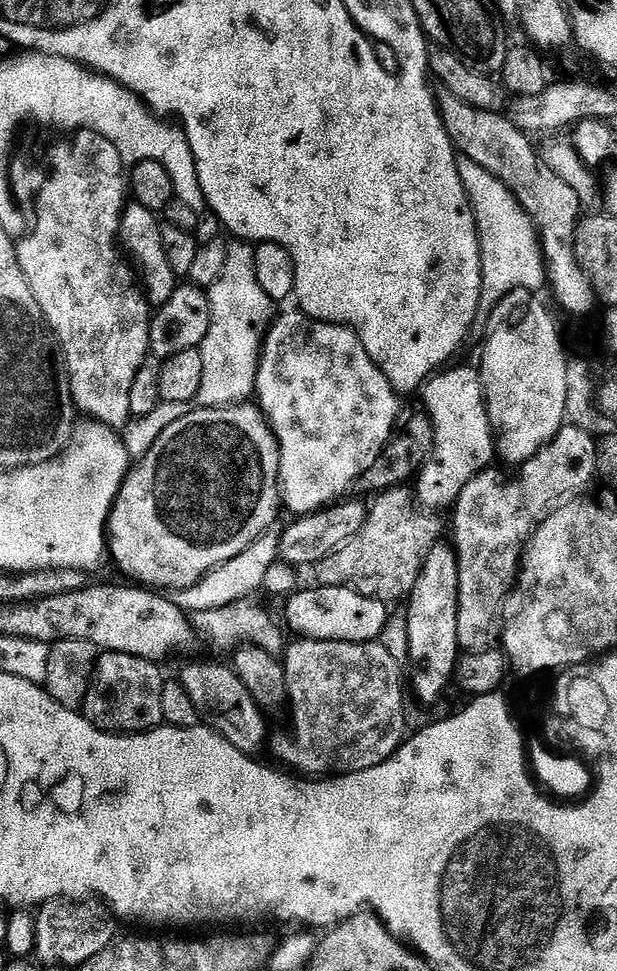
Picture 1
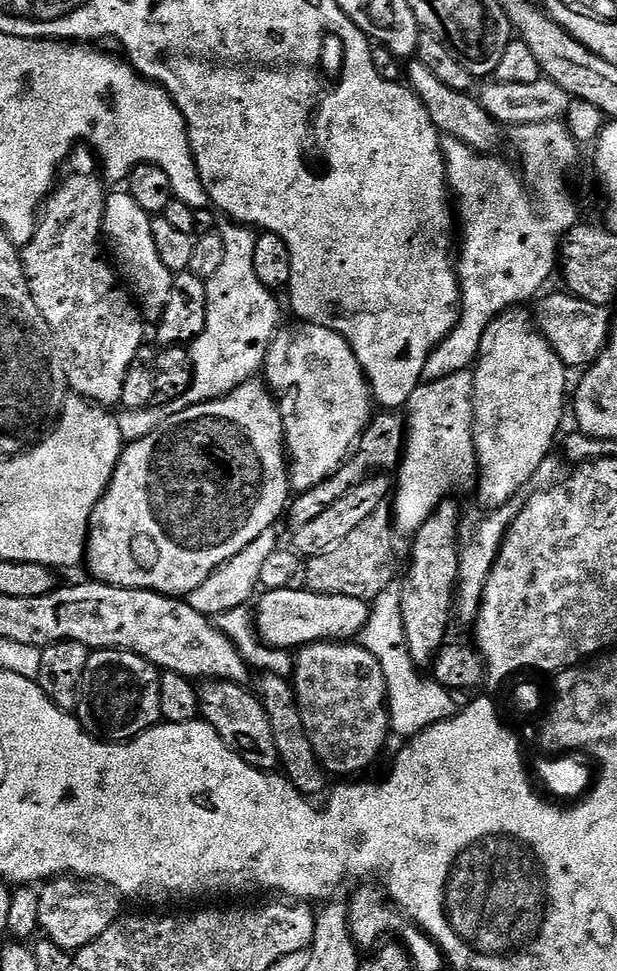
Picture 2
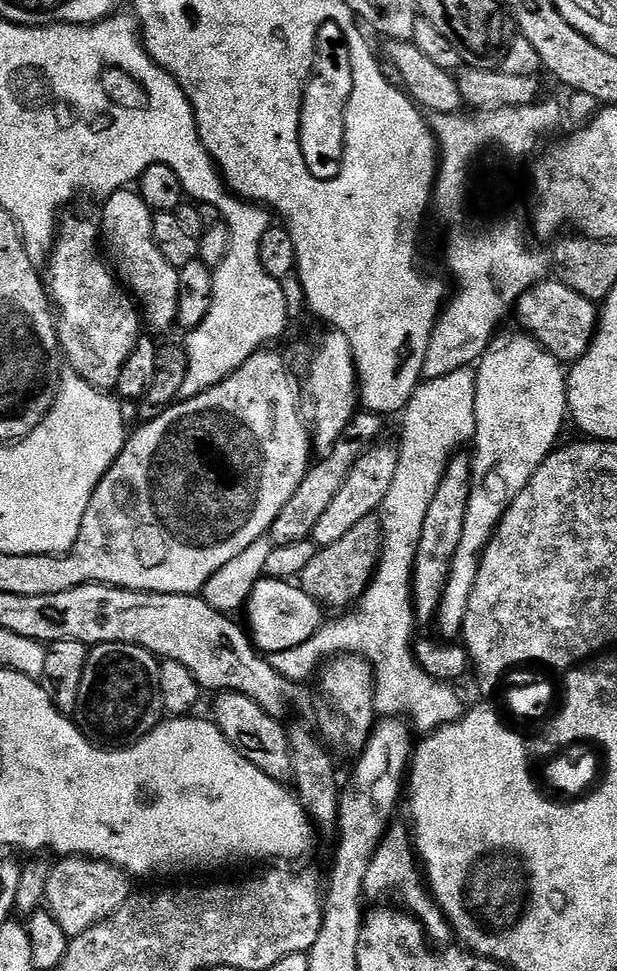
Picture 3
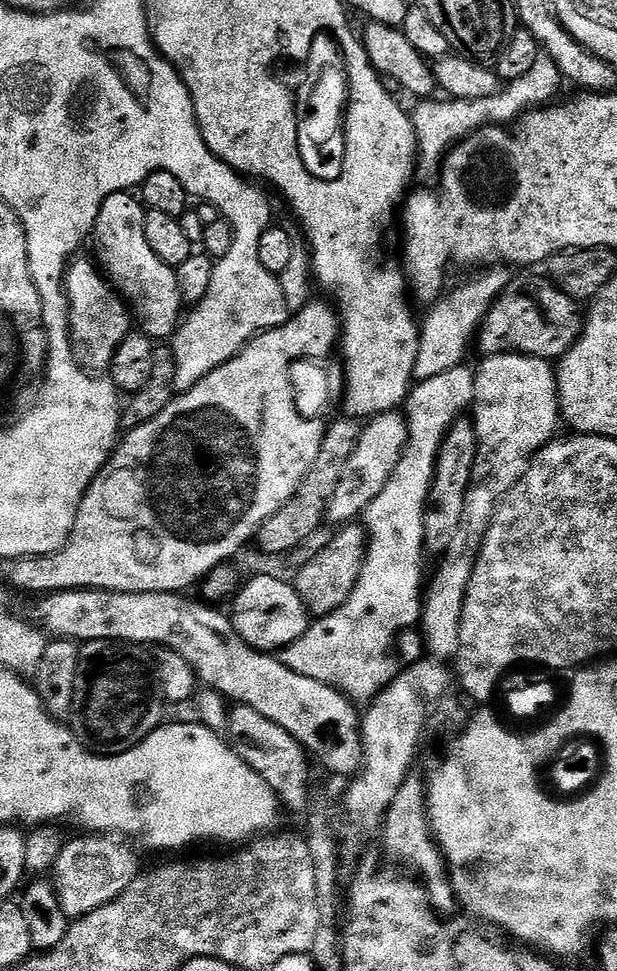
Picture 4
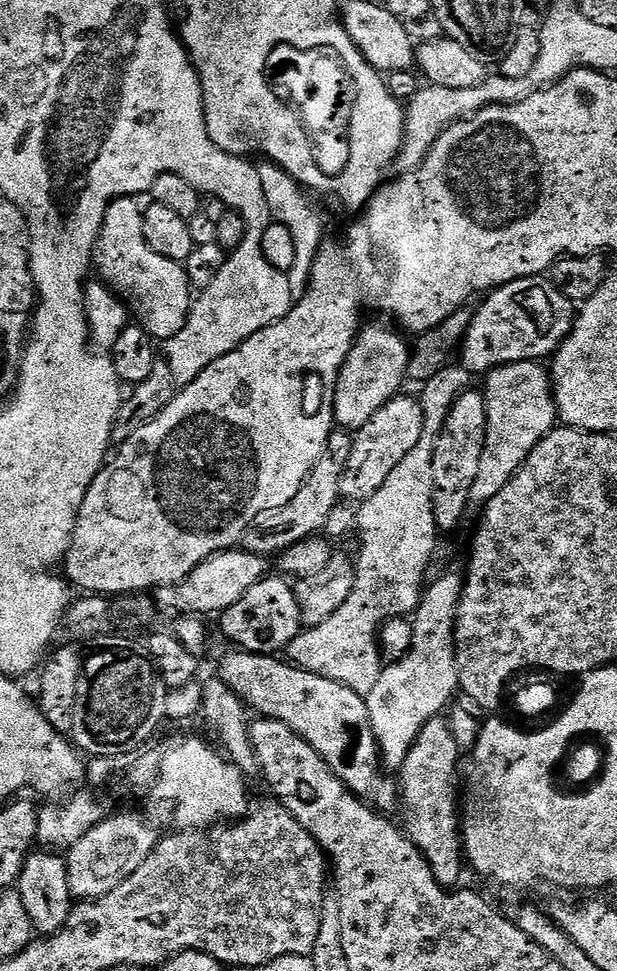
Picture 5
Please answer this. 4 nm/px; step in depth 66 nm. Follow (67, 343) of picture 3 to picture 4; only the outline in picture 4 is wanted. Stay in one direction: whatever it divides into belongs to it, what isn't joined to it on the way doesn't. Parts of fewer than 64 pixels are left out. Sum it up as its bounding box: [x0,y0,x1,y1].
[66,259,134,370]

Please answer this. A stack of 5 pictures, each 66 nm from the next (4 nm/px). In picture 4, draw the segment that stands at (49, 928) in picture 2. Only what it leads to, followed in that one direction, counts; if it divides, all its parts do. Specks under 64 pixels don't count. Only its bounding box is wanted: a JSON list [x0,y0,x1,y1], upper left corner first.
[54,834,142,918]

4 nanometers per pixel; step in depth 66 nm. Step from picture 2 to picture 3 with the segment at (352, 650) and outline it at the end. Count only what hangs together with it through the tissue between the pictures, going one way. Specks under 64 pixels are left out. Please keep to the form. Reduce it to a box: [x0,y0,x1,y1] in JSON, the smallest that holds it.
[319,656,378,757]

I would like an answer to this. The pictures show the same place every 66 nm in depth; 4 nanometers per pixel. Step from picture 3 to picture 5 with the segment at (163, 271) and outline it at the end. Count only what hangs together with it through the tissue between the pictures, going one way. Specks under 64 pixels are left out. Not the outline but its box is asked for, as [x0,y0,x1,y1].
[94,196,194,342]

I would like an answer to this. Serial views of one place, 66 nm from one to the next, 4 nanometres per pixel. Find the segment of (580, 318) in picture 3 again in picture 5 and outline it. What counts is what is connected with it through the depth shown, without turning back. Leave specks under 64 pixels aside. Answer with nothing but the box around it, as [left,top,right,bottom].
[458,275,577,374]

